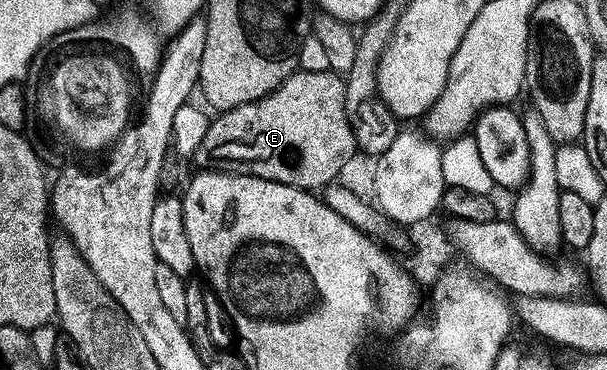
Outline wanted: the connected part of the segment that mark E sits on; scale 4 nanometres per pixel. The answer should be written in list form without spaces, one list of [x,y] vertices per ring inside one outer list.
[[[297,70],[292,72],[290,78],[283,80],[276,89],[274,89],[268,96],[262,97],[261,100],[246,102],[242,106],[219,113],[219,115],[211,121],[209,129],[206,130],[206,136],[202,139],[201,144],[195,152],[194,161],[196,161],[197,164],[195,167],[200,170],[231,172],[237,176],[257,176],[263,180],[273,180],[279,184],[294,186],[295,188],[303,188],[305,190],[324,190],[337,179],[338,176],[336,175],[338,175],[339,172],[351,162],[352,155],[357,155],[357,152],[358,149],[356,146],[356,139],[354,138],[354,130],[350,130],[350,122],[346,118],[343,79],[331,70],[326,72],[302,72]]]

